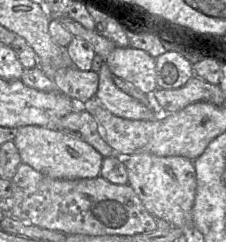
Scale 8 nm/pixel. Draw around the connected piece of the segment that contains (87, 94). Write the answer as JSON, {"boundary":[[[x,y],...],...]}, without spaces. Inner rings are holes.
{"boundary":[[[60,68],[56,71],[53,81],[58,91],[78,104],[86,104],[96,95],[99,74],[76,68]]]}

